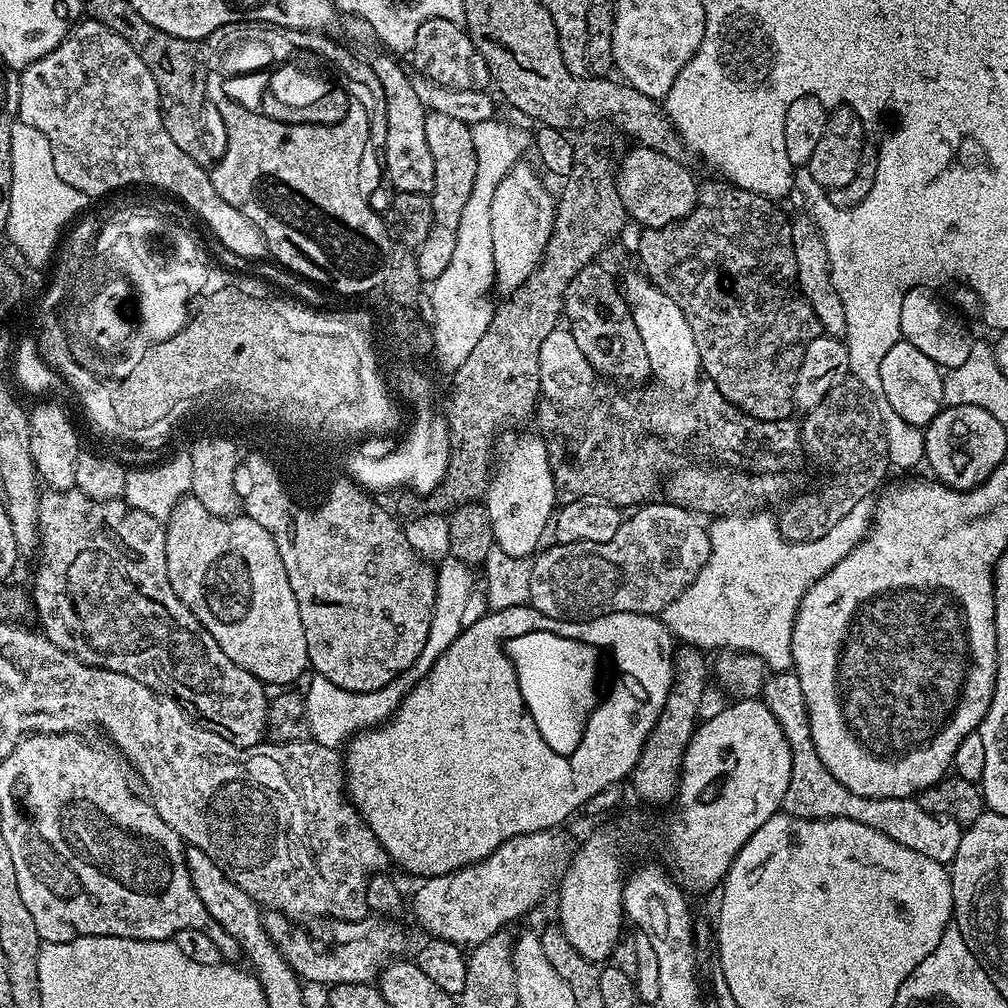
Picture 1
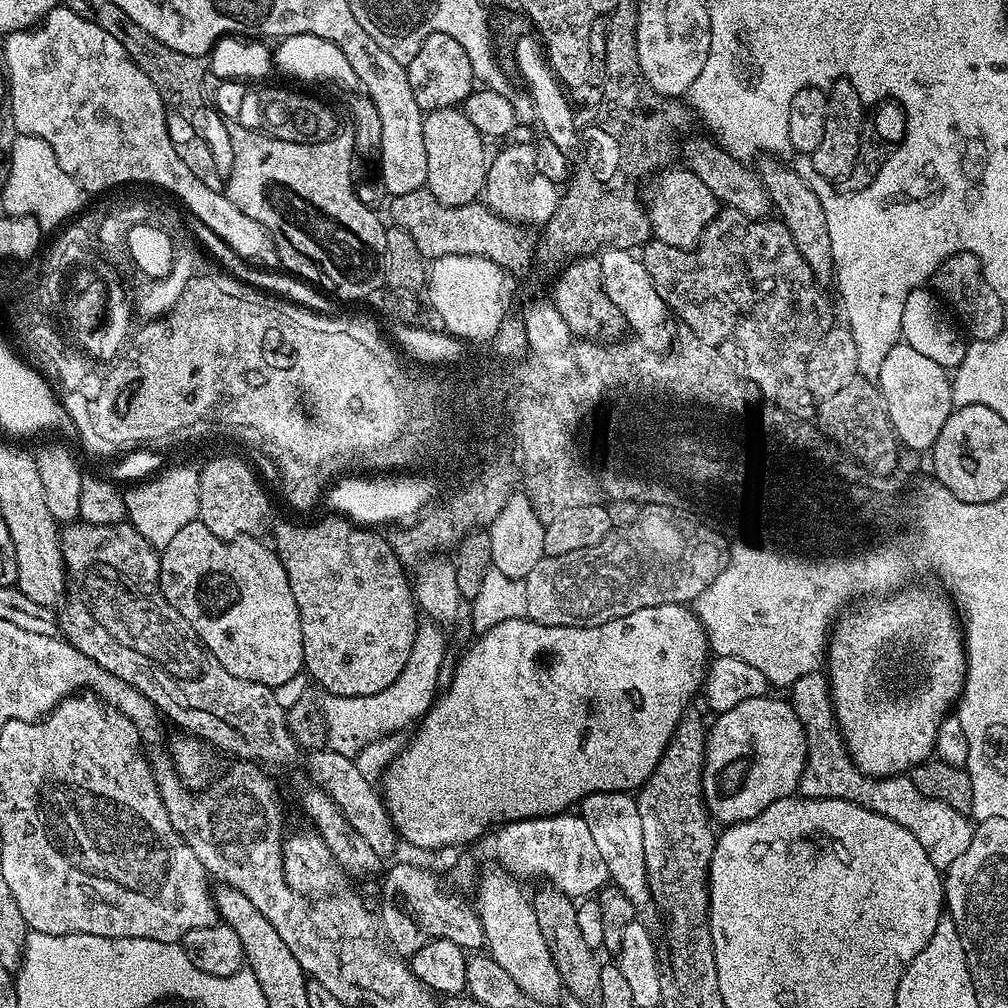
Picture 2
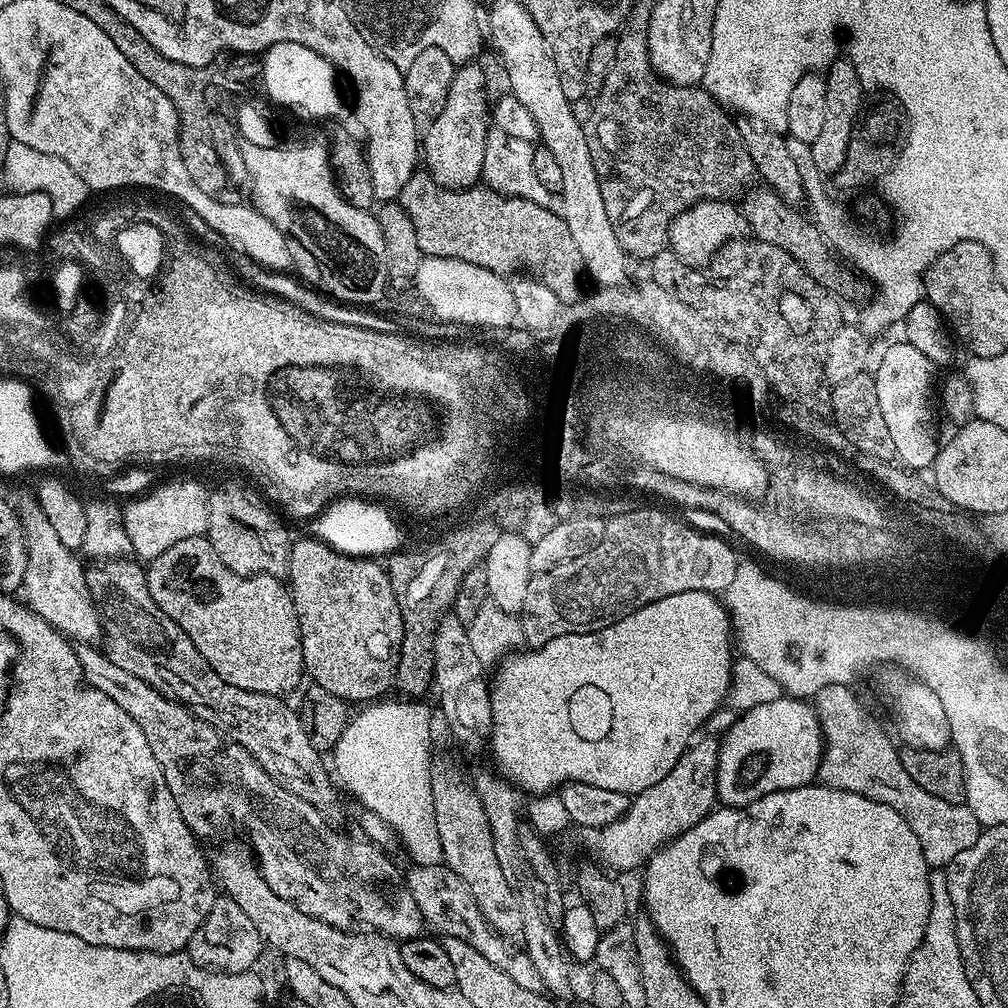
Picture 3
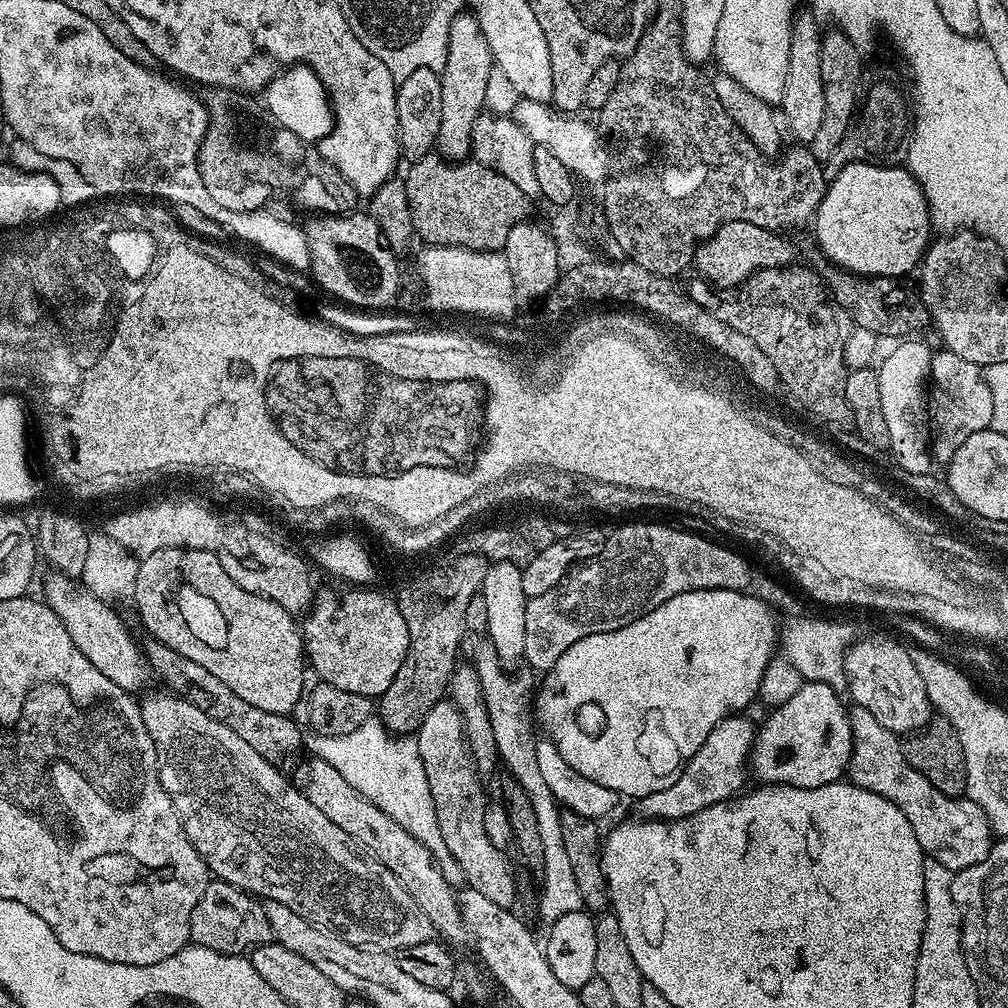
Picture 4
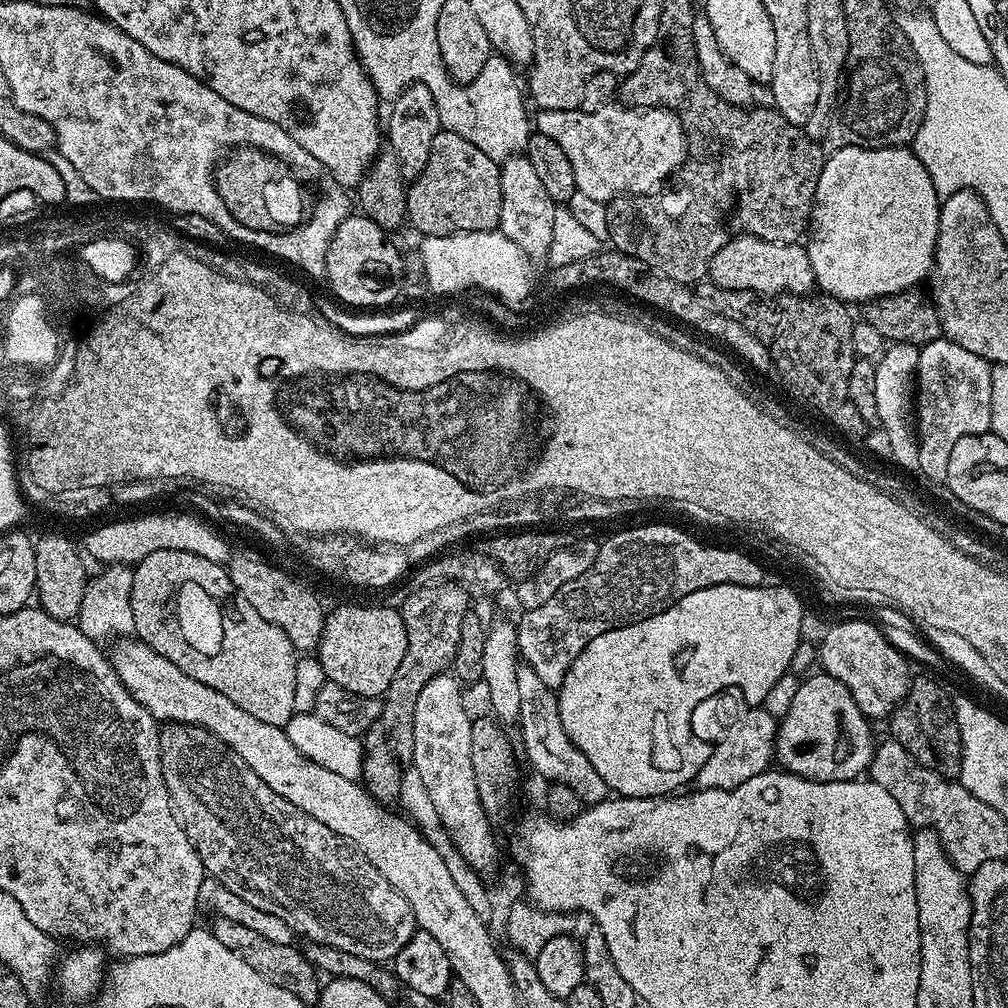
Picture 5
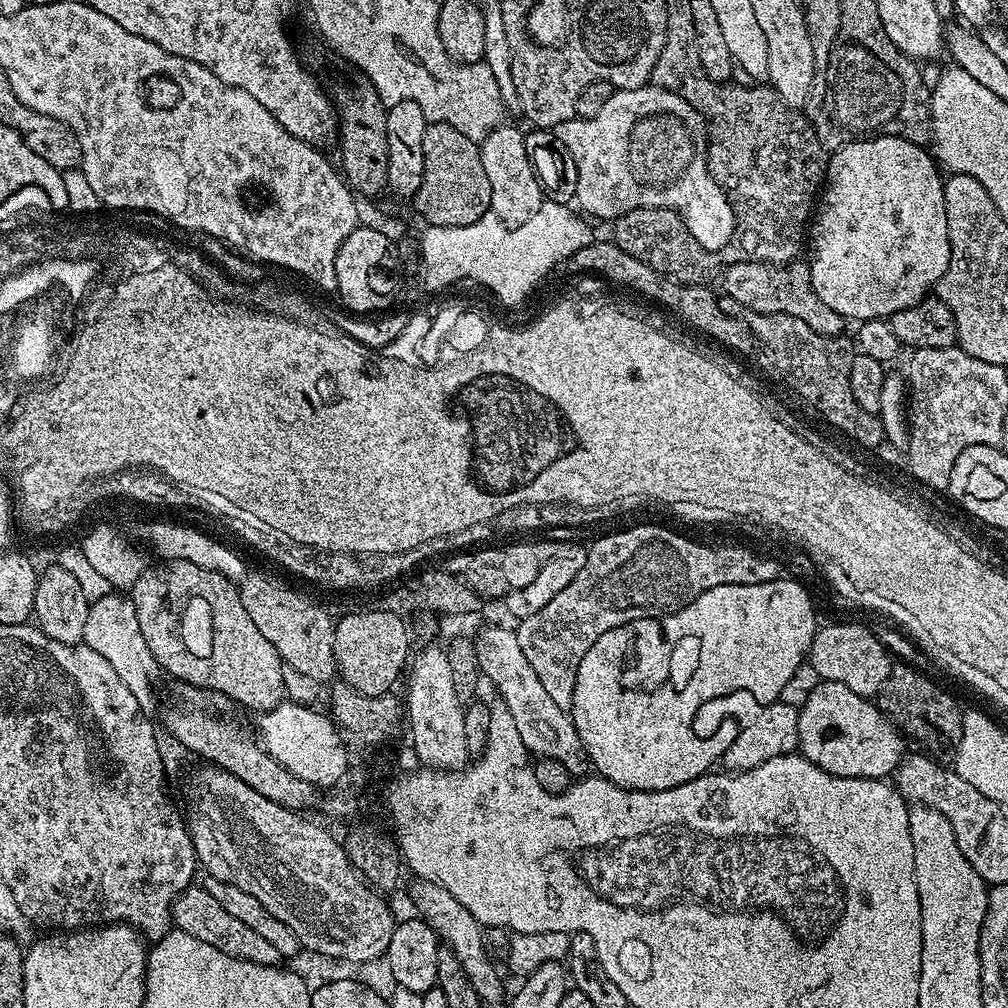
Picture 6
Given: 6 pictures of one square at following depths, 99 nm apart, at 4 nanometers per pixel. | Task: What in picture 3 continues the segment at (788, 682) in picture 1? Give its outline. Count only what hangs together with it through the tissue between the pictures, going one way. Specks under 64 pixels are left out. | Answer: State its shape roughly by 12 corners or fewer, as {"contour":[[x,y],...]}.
{"contour":[[846,684],[814,697],[819,783],[898,810],[929,869],[982,831],[942,802]]}

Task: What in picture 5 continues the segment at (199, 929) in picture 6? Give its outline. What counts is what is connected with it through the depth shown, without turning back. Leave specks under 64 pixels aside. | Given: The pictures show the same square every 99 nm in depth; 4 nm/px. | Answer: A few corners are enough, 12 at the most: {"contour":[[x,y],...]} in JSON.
{"contour":[[238,922],[210,931],[266,982],[304,1006],[321,977],[295,943],[269,942]]}

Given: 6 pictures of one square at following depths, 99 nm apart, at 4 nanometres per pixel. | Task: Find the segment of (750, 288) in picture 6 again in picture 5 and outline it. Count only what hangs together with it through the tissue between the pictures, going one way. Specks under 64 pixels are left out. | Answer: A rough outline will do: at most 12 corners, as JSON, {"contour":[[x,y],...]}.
{"contour":[[751,234],[720,244],[710,272],[724,287],[816,288],[807,247]]}

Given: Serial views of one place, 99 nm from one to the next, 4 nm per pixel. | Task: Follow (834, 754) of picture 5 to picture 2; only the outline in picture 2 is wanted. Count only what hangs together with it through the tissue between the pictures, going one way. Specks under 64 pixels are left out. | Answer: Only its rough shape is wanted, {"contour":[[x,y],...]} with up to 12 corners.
{"contour":[[787,699],[717,715],[704,807],[754,818],[799,789],[808,757]]}

